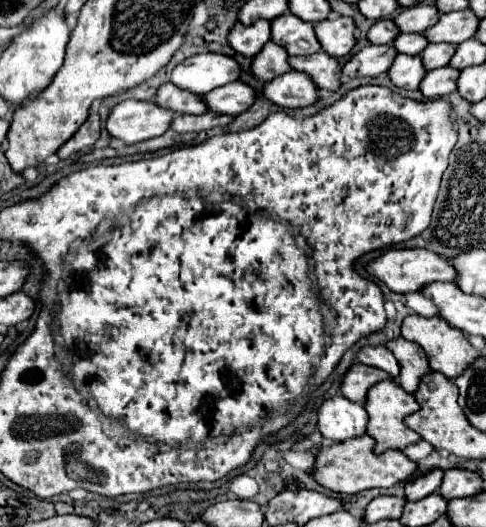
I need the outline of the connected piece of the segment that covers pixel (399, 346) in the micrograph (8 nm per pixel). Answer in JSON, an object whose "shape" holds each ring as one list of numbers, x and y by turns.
{"shape":[[402,336,396,338,396,340,386,342,386,348,394,352,394,356,398,358,398,362,400,362,400,366,402,366,400,378,398,378,400,386,402,386,406,392,414,394,414,392,418,390,418,384,420,384,422,376,432,372,430,366,428,366,428,358,426,358,424,350,422,350,418,344,404,340]]}

